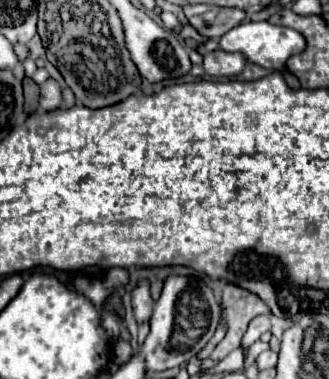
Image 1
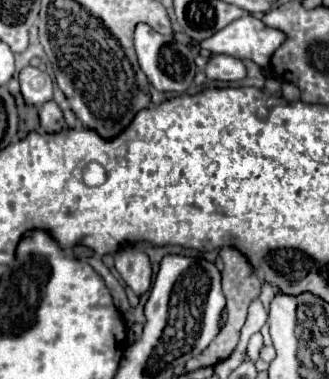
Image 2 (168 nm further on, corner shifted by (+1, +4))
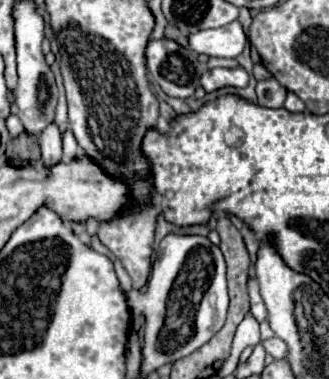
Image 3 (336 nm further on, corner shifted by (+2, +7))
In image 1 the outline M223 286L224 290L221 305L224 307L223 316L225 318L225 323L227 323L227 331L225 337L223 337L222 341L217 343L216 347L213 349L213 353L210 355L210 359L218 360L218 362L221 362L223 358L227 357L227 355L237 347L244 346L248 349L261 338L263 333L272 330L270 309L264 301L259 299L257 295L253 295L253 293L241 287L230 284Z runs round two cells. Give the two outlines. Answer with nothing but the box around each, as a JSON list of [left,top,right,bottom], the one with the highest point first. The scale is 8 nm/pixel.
[[210,285,270,362],[242,315,272,349]]

